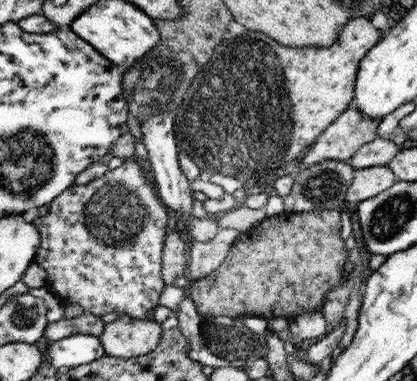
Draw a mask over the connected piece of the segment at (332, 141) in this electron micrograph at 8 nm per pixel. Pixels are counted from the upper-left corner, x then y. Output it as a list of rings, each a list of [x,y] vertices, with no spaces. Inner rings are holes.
[[[350,105],[312,144],[302,158],[301,167],[328,159],[348,160],[364,144],[380,137],[380,119],[370,119]]]

